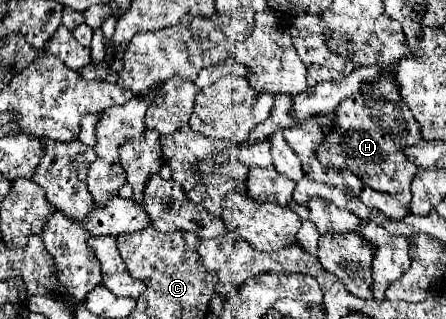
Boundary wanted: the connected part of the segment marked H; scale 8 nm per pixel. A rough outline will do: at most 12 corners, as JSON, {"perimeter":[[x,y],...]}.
{"perimeter":[[395,77],[335,111],[325,167],[409,207],[423,137]]}

